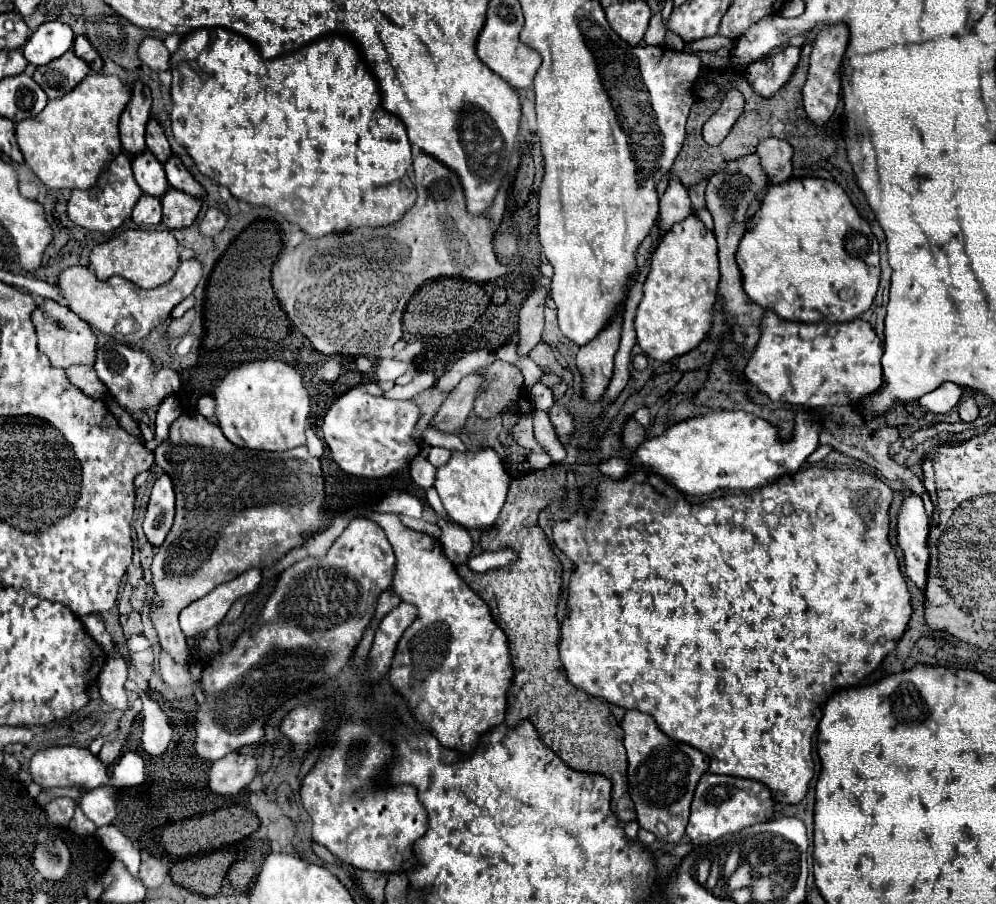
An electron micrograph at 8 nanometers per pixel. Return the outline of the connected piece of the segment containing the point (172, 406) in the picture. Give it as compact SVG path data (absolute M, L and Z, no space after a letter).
M169 396L161 402L159 410L157 410L157 430L155 430L154 440L146 442L147 449L154 451L159 444L167 438L167 432L169 432L169 426L173 424L175 418L181 416L181 406L179 402L175 400L175 396Z

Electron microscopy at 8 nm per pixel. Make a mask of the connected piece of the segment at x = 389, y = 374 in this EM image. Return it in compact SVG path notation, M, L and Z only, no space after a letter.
M381 360L377 370L375 370L375 378L377 382L383 382L383 380L395 380L397 376L401 376L403 372L407 372L411 368L411 364L405 364L405 362L395 362L395 360Z

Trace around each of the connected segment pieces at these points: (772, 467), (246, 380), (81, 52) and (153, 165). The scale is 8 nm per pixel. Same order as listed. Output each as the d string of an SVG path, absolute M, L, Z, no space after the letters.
M735 410L735 412L709 412L701 414L689 420L683 420L675 426L671 426L667 432L655 438L647 438L635 452L629 472L635 466L643 466L651 470L653 474L661 476L667 484L677 488L683 494L689 496L705 496L715 492L717 488L731 488L731 490L755 490L763 488L767 484L773 484L777 478L785 474L795 474L801 464L807 460L809 454L813 454L819 446L819 422L815 412L799 412L795 418L795 436L791 438L791 444L779 444L775 440L775 428L767 424L763 418L749 418L749 412Z
M253 360L231 368L213 390L215 416L225 438L251 450L291 450L305 444L309 394L295 368L279 360Z
M77 36L77 38L75 38L75 44L73 44L73 50L75 50L75 54L77 54L79 58L87 60L87 64L89 64L89 68L91 68L93 72L101 72L101 66L103 66L101 56L99 56L99 52L91 46L91 42L87 40L87 36Z
M145 150L137 156L133 156L131 166L133 166L133 176L143 192L159 198L169 188L163 164L159 160L155 160L155 156L151 156L151 152Z

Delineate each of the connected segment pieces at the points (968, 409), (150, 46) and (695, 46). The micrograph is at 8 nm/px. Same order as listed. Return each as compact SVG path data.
M963 388L963 396L961 396L959 406L957 406L959 418L963 422L973 422L979 416L979 408L977 408L973 396L975 396L975 390L973 388Z
M145 38L139 46L139 58L153 70L153 72L165 72L169 70L169 52L165 44L157 38Z
M711 36L711 38L701 38L701 40L695 40L695 42L689 42L685 44L683 52L709 52L717 51L719 48L731 48L735 46L735 42L731 38L725 38L725 36Z

